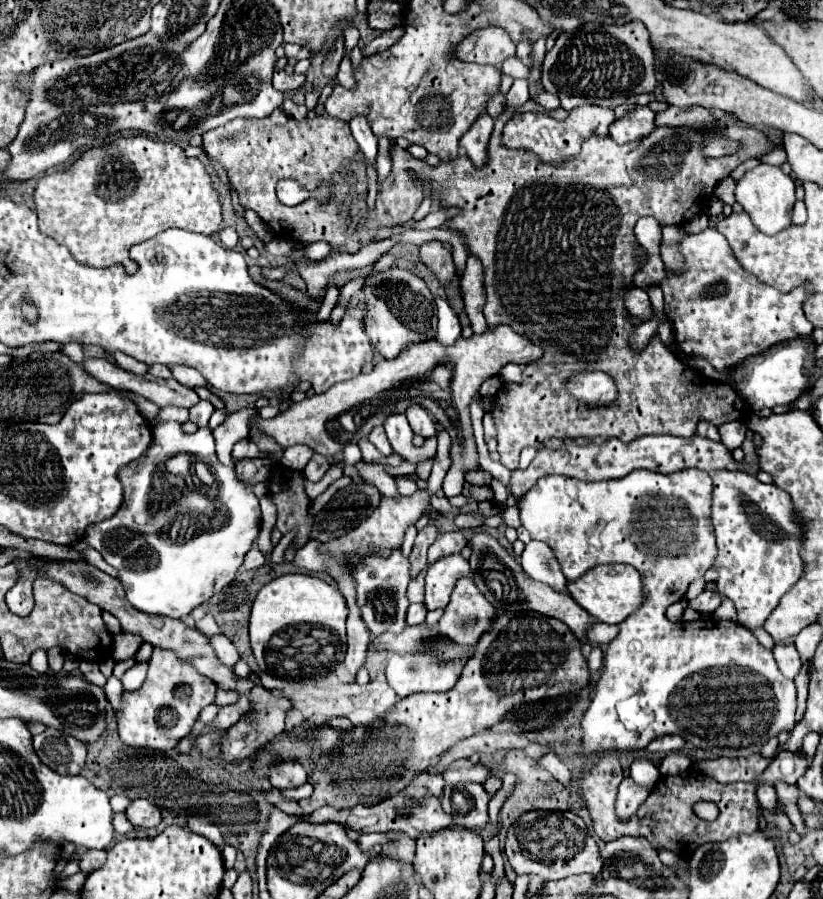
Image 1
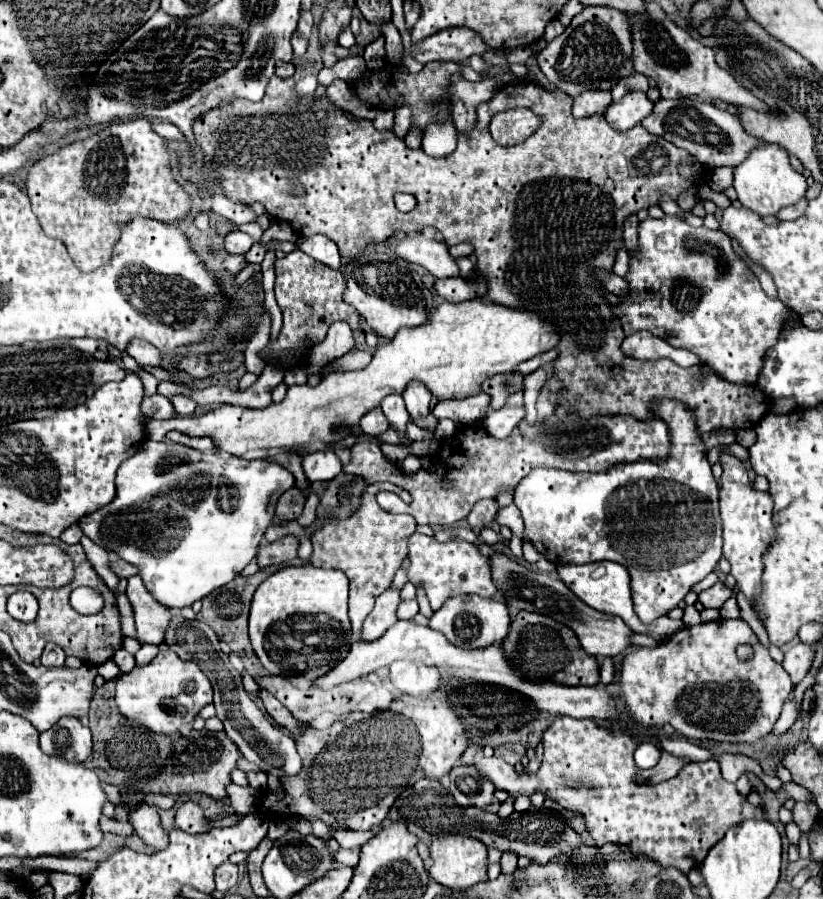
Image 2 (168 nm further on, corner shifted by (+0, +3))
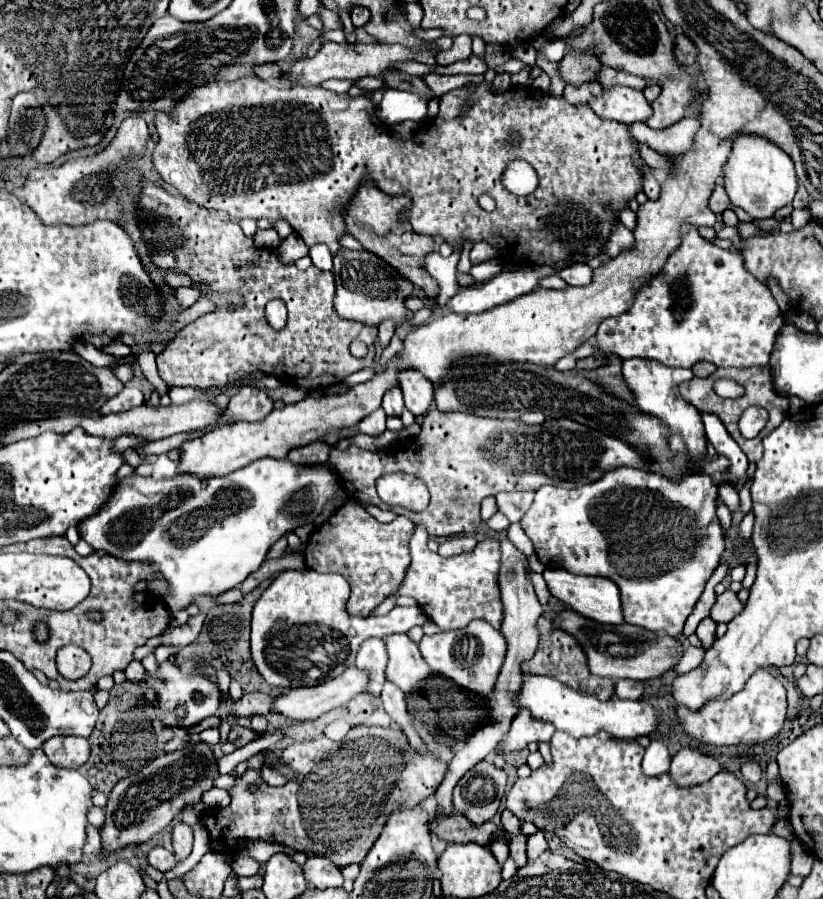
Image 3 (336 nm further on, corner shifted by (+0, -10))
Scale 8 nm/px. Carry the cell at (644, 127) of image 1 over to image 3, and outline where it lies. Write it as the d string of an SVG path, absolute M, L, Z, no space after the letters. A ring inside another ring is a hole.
M627 86L603 88L603 94L591 98L589 106L593 108L595 114L621 124L645 122L653 114L651 104L645 100L643 92Z

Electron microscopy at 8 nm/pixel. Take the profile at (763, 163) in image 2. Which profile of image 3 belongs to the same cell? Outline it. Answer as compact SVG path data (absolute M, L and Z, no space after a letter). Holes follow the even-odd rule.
M737 134L733 138L729 160L723 166L723 180L731 204L743 208L755 220L773 218L779 208L793 202L797 192L793 160L777 144L759 134Z

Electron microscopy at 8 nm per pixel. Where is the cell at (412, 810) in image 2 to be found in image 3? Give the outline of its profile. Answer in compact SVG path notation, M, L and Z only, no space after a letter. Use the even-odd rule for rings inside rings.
M461 814L435 818L431 822L431 830L435 838L443 838L447 842L477 842L481 846L489 846L491 838L495 838L499 832L505 834L493 822L485 822L483 826L473 826Z

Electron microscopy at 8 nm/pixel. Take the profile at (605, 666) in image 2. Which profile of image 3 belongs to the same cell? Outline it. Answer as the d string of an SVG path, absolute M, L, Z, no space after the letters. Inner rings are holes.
M617 680L615 694L617 698L629 698L629 700L639 700L643 696L643 682L635 680Z

